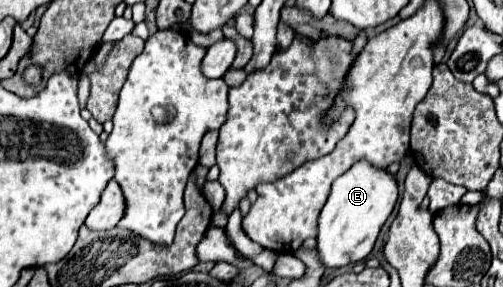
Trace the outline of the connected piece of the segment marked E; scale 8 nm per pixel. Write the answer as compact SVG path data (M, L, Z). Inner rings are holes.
M358 160L334 184L328 202L322 208L318 224L318 252L326 268L340 268L362 262L374 248L378 232L392 214L398 200L396 176L388 170L372 166L368 160Z

